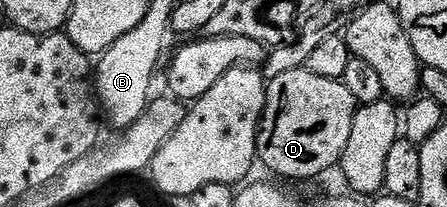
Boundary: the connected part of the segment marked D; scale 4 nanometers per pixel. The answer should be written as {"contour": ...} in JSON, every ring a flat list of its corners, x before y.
{"contour":[[307,68,287,71,287,75,279,75,279,79,268,82,265,87,265,110,261,116,261,130,257,133,257,161,265,164,273,173,278,173,281,177,290,177,293,181,305,181,308,177,317,177,320,173,325,173,329,168,336,166,341,160,343,151,347,147,347,139,351,139,351,123,355,119,359,106,357,100,347,91,344,83,335,79,323,79,323,75,311,75]]}

